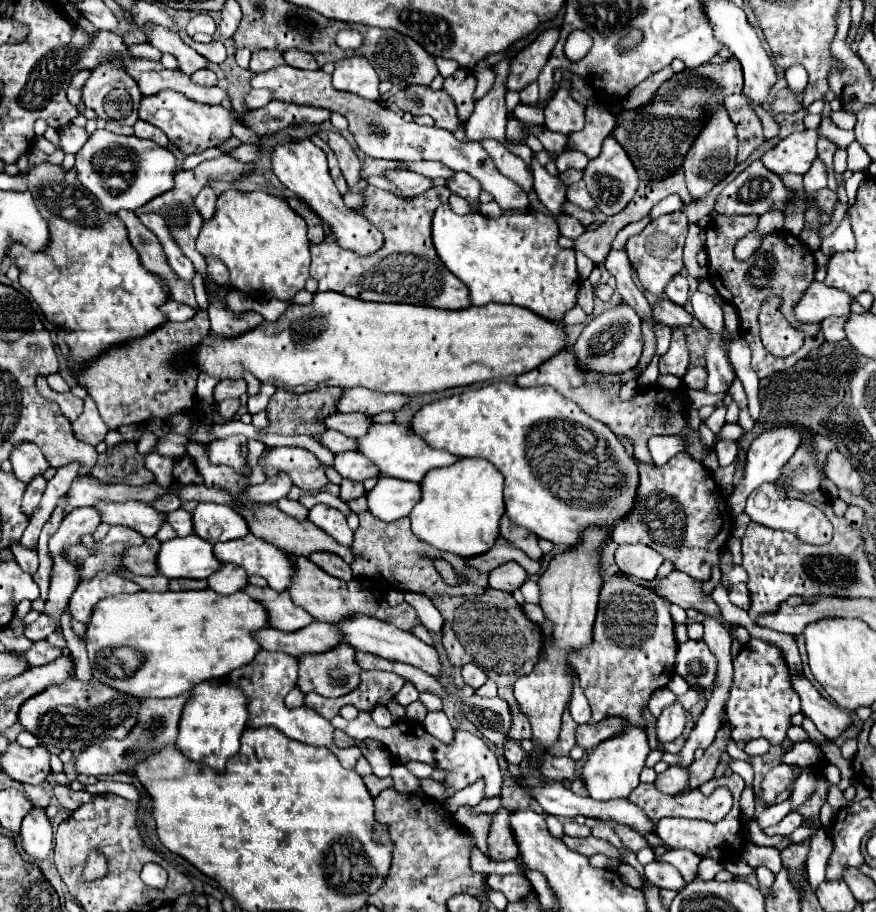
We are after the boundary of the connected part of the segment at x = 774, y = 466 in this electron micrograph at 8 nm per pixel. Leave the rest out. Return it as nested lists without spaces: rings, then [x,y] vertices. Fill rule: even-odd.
[[[781,428],[781,430],[775,430],[775,432],[763,432],[761,436],[757,436],[749,450],[747,450],[747,458],[745,458],[745,470],[743,470],[743,480],[735,486],[733,494],[727,498],[727,506],[729,506],[729,512],[733,516],[741,514],[743,508],[745,508],[745,500],[747,496],[759,488],[761,484],[765,482],[775,482],[779,476],[781,476],[781,470],[783,466],[789,462],[789,458],[793,456],[793,452],[799,448],[799,432],[797,430],[791,430],[791,428]]]

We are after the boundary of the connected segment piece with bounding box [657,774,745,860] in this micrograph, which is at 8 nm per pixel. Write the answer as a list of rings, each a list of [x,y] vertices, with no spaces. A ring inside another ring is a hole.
[[[739,774],[733,776],[721,776],[715,780],[703,783],[699,786],[701,791],[713,791],[717,786],[727,786],[733,792],[733,808],[721,822],[707,822],[707,820],[689,820],[689,818],[663,818],[657,824],[657,836],[669,846],[669,848],[687,848],[697,852],[701,858],[717,858],[727,860],[733,858],[737,852],[741,852],[743,846],[743,834],[741,834],[741,810],[739,810],[739,796],[745,788],[745,782]]]

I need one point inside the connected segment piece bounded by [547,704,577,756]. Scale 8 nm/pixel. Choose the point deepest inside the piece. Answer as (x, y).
(566, 741)

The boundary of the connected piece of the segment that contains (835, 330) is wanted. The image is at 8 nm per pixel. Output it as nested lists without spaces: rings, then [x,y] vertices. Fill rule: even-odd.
[[[829,316],[821,322],[821,332],[825,334],[825,340],[827,342],[839,342],[845,338],[845,322],[847,318],[845,316]]]

